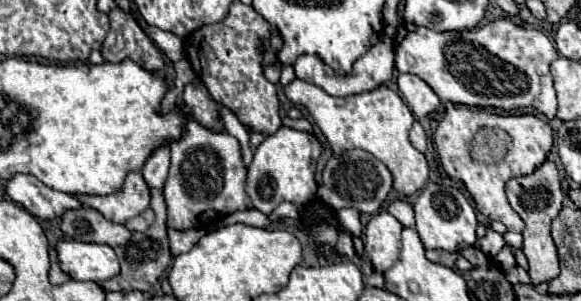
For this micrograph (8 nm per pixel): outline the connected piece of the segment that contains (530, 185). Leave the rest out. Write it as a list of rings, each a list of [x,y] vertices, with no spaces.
[[[545,161],[535,173],[515,177],[507,183],[507,199],[525,223],[521,249],[529,263],[531,285],[539,285],[541,281],[551,281],[559,275],[559,257],[557,257],[557,247],[551,237],[551,221],[557,217],[563,205],[563,195],[565,193],[561,189],[561,179],[553,161]]]

